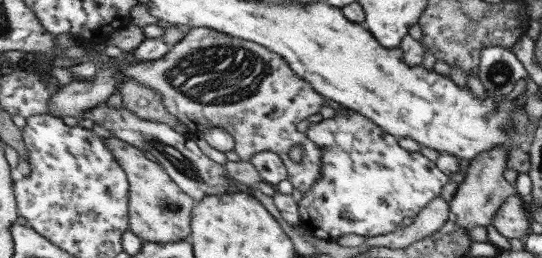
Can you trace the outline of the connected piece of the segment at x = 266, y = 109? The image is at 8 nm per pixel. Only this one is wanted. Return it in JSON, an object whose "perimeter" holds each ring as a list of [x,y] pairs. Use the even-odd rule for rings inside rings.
{"perimeter":[[[201,27],[191,28],[168,55],[155,61],[131,63],[127,57],[92,55],[81,48],[81,42],[59,52],[57,58],[69,59],[75,65],[92,62],[97,72],[110,62],[118,62],[121,75],[161,93],[169,113],[179,117],[192,136],[200,136],[213,127],[225,128],[234,134],[240,159],[248,162],[262,151],[279,153],[288,169],[288,181],[304,194],[323,174],[321,147],[309,147],[310,139],[301,139],[305,132],[297,131],[297,123],[319,113],[329,101],[295,74],[281,55],[264,45]],[[296,150],[300,150],[300,159],[293,158]]]}

